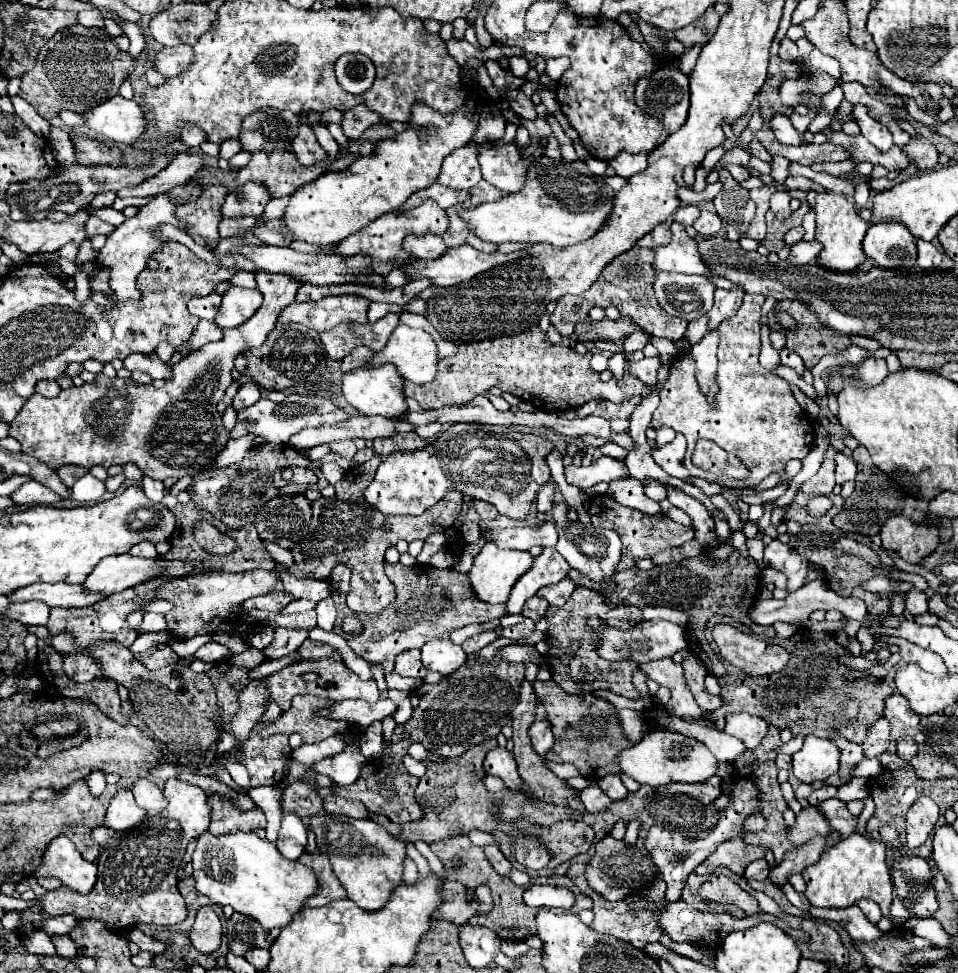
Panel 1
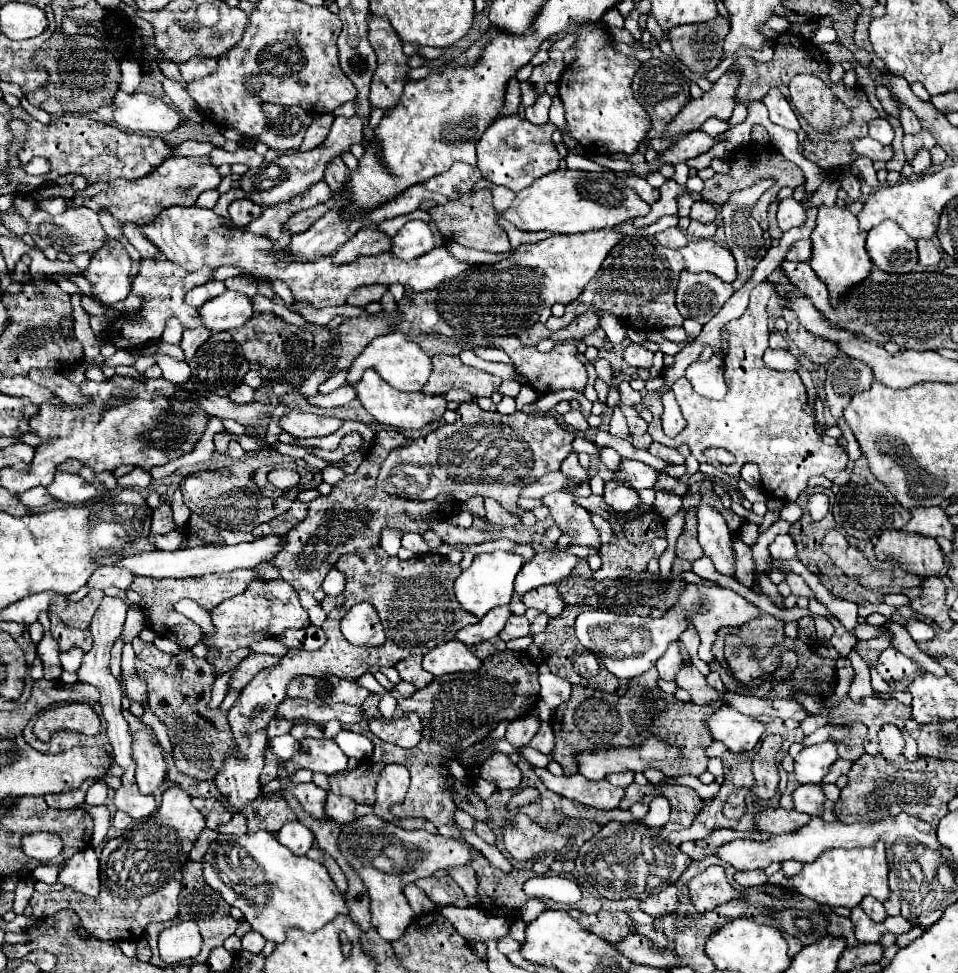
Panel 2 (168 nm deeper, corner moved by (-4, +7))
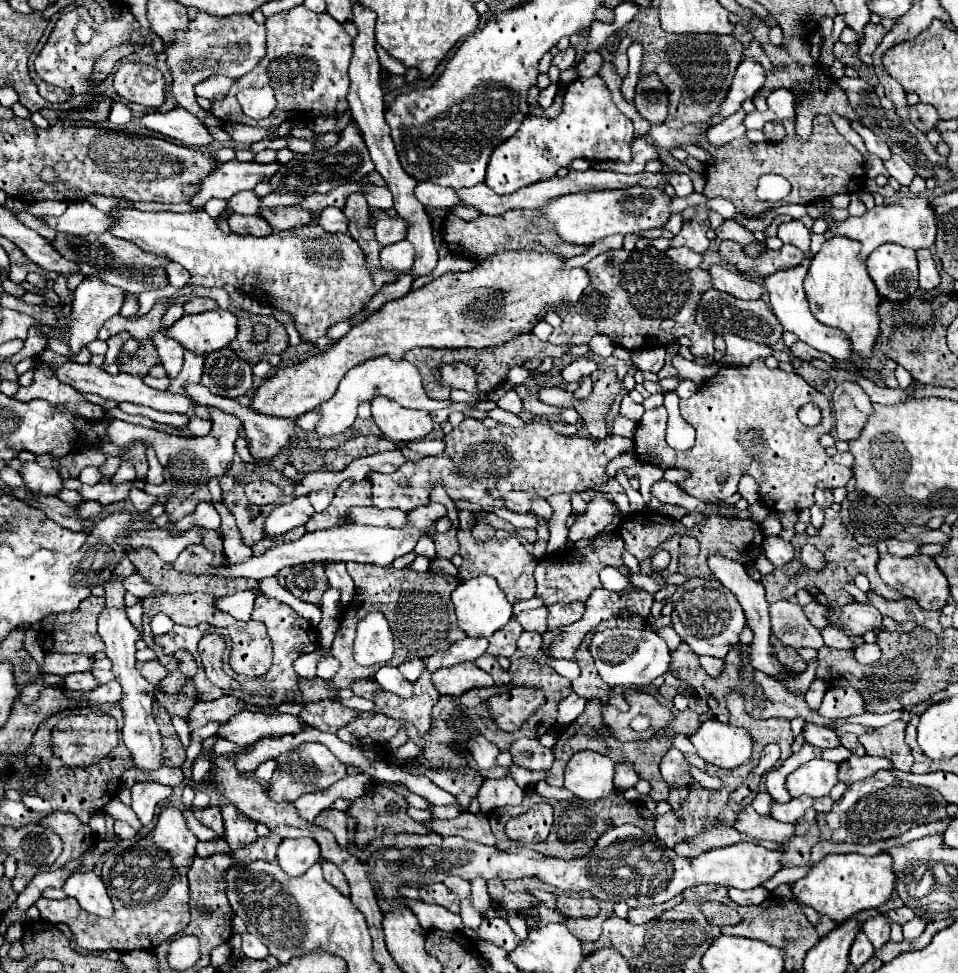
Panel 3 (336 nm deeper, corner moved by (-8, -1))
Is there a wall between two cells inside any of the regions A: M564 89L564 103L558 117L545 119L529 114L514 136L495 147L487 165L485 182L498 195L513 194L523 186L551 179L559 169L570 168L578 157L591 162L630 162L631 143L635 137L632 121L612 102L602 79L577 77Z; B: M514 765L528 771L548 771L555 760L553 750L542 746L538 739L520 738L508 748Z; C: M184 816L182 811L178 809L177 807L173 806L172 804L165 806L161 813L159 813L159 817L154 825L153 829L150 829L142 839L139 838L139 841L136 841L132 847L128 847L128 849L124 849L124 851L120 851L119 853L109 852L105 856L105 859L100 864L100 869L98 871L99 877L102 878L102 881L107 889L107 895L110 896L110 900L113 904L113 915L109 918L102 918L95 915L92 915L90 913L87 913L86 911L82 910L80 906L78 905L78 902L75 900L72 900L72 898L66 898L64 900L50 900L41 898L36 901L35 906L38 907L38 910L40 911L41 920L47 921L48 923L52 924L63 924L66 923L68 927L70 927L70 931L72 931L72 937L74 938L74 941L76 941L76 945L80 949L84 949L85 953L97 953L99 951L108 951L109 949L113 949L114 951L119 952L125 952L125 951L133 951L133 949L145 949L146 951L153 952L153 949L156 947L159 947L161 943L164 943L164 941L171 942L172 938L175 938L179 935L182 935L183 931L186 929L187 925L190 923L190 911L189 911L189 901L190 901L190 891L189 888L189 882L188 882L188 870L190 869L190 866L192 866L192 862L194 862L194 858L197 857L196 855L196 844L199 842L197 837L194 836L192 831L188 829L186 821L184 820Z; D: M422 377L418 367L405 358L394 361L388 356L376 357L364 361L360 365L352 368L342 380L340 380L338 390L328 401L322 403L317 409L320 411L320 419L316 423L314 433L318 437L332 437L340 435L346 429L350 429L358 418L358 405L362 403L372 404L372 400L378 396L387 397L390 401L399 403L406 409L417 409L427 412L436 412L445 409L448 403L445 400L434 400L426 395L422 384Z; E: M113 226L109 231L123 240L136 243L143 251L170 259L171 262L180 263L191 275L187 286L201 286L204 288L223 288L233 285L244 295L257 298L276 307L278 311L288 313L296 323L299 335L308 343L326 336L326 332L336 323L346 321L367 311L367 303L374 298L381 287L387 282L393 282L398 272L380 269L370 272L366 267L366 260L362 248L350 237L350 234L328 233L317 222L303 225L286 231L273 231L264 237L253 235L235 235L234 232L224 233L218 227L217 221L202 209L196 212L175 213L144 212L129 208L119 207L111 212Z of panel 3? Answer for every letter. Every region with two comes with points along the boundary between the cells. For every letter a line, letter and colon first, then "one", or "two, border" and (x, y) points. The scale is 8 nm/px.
A: one
B: one
C: one
D: one
E: one

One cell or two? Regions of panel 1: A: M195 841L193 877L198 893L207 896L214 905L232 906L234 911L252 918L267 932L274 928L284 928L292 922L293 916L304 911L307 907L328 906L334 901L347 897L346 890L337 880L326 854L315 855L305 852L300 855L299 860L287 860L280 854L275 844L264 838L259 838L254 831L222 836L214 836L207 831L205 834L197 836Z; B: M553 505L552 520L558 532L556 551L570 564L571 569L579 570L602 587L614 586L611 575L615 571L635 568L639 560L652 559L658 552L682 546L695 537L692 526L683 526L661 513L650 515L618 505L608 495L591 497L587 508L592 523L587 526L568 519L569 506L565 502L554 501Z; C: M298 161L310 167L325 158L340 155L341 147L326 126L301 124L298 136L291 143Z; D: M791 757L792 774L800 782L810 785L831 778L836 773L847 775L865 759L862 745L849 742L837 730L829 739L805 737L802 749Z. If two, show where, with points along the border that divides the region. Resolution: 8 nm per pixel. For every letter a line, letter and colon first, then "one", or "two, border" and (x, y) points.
A: two, border (298, 860), (307, 865), (316, 874), (317, 878), (317, 890), (307, 901), (307, 906)
B: two, border (592, 524), (612, 529), (620, 539), (620, 557), (614, 566), (615, 570)
C: two, border (312, 126), (317, 141), (328, 155)
D: two, border (828, 739), (838, 748), (840, 754), (839, 772)

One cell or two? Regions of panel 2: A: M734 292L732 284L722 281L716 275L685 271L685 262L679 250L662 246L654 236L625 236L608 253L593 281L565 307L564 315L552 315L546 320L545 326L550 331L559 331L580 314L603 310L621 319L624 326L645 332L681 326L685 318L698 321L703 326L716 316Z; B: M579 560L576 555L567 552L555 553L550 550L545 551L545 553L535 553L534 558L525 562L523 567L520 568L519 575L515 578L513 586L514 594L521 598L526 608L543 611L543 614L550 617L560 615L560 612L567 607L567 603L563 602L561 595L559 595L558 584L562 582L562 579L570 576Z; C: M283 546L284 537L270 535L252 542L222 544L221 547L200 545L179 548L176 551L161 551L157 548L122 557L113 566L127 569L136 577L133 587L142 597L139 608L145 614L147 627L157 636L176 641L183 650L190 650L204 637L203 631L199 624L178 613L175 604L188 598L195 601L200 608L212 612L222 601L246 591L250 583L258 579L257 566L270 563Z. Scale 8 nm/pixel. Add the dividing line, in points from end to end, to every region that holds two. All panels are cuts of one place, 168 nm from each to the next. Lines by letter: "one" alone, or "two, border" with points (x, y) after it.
A: two, border (684, 270), (680, 272), (677, 278), (674, 303), (679, 313), (685, 317)
B: two, border (557, 584), (541, 584), (531, 590), (527, 590), (520, 597)
C: two, border (256, 568), (182, 578), (160, 579), (142, 575), (136, 577)

